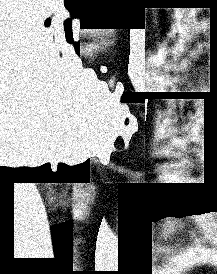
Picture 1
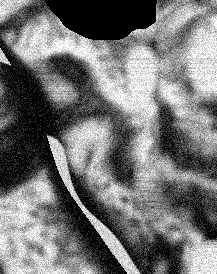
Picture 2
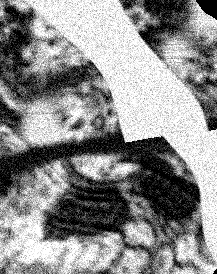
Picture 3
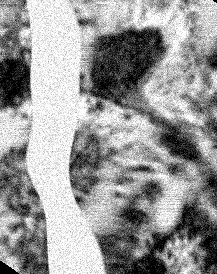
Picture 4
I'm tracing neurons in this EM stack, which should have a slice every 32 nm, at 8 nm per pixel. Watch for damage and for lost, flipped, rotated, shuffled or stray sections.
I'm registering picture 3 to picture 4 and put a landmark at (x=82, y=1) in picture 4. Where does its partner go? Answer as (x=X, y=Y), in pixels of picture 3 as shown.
(x=131, y=266)

